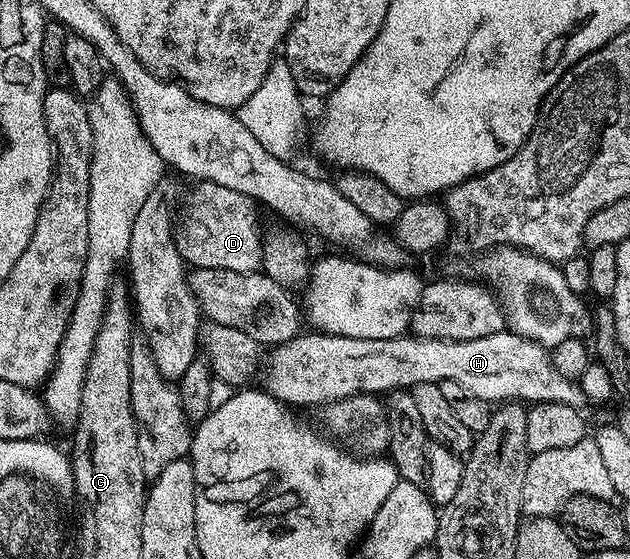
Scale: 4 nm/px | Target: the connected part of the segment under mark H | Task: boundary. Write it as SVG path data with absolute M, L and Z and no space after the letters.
M511 329L474 337L470 341L417 339L408 333L399 339L311 334L301 333L289 343L273 346L272 356L266 359L267 393L292 409L320 409L361 393L391 393L423 383L446 382L453 382L467 395L478 397L489 405L501 401L523 401L528 405L557 403L580 409L586 403L579 382L562 377L554 369L552 356L545 348Z

